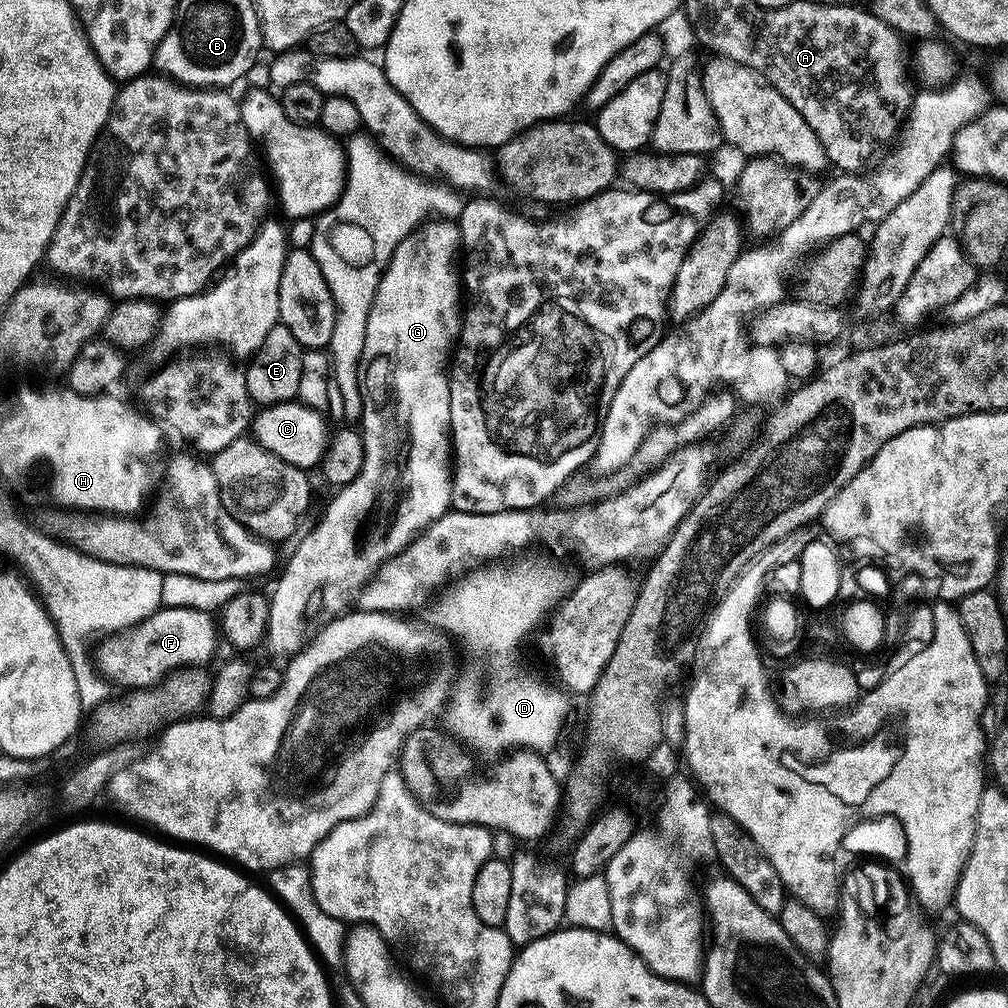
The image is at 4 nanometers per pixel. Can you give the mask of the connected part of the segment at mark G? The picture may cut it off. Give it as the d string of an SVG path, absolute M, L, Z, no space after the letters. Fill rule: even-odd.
M429 219L420 225L416 231L411 232L401 244L394 250L382 278L378 282L378 290L374 294L374 302L370 306L370 318L366 318L366 342L362 346L360 355L360 388L364 392L364 415L362 417L362 435L364 438L364 461L362 470L354 482L343 485L340 492L325 508L320 516L320 521L313 526L312 532L303 533L300 536L298 546L287 557L284 564L284 573L276 584L276 589L270 592L268 605L268 634L266 637L266 649L272 656L284 656L291 658L300 649L313 640L333 618L343 616L349 611L351 602L357 595L358 589L381 568L387 560L394 558L407 546L415 536L426 526L430 526L442 514L446 514L452 508L452 474L454 471L454 457L452 455L452 427L450 426L450 386L448 385L448 372L450 353L457 343L462 323L462 272L458 267L458 257L461 255L460 226L455 219L436 220Z

